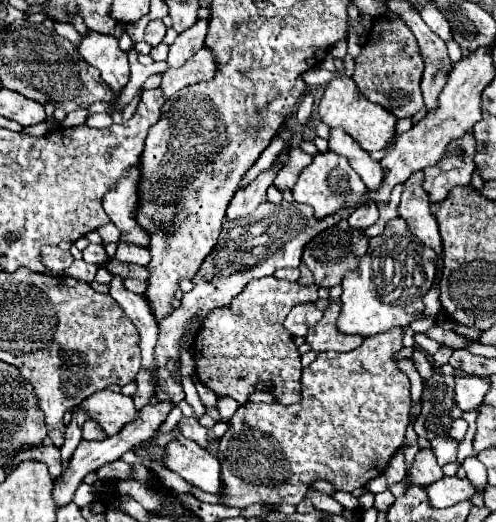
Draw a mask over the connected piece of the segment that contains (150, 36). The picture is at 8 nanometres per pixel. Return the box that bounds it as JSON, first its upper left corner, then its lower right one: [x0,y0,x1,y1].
[145,20,165,46]

